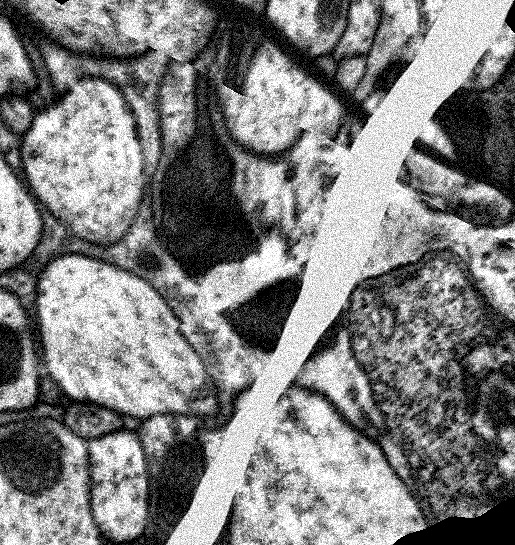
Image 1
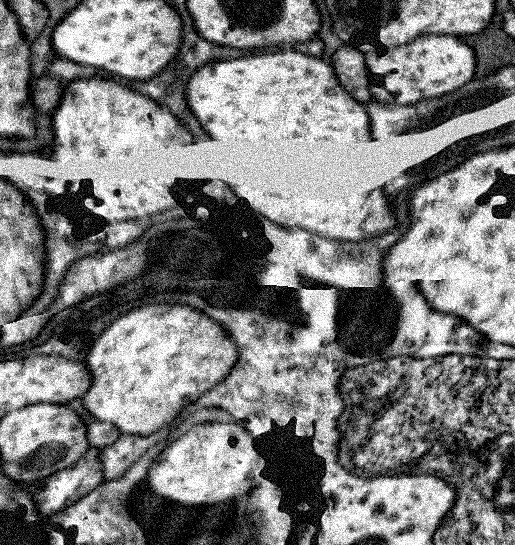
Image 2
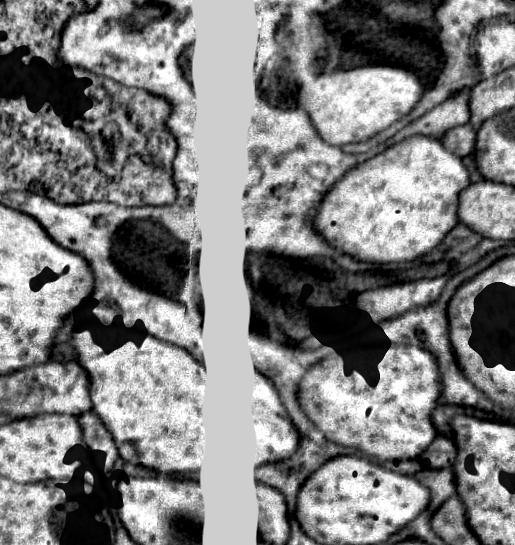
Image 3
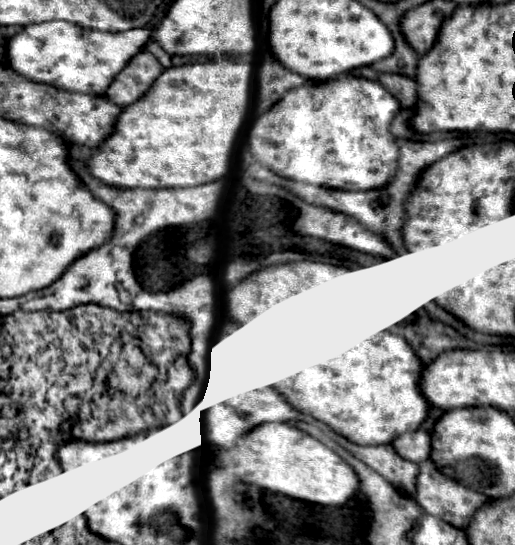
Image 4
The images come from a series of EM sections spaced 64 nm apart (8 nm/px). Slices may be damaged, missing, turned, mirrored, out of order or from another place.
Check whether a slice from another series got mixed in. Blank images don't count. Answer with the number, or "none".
none

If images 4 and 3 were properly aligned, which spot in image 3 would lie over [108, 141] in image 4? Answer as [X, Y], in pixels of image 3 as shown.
[77, 367]

